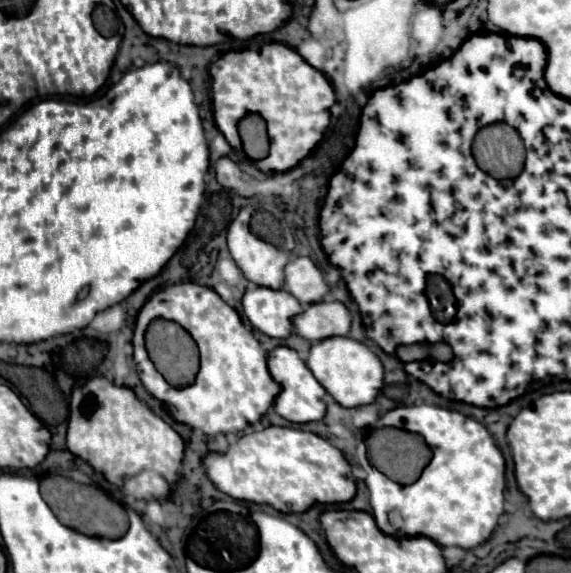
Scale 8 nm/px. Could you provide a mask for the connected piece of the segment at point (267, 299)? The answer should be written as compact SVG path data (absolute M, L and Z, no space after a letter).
M249 283L243 295L243 311L251 325L261 333L283 339L291 333L291 317L303 311L303 305L283 289L269 289Z

